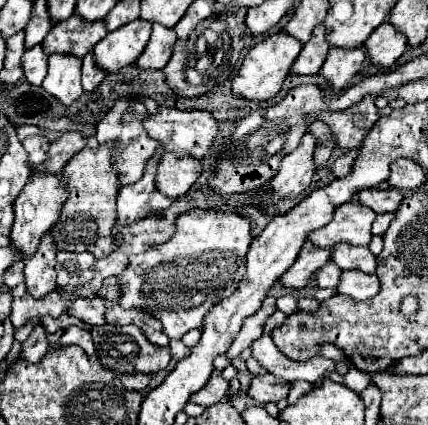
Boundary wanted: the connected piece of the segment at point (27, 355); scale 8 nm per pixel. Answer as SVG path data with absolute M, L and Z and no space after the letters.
M36 326L28 340L22 342L22 352L20 352L20 358L22 360L28 360L28 362L40 362L42 356L48 352L48 340L46 340L46 332L42 326Z

